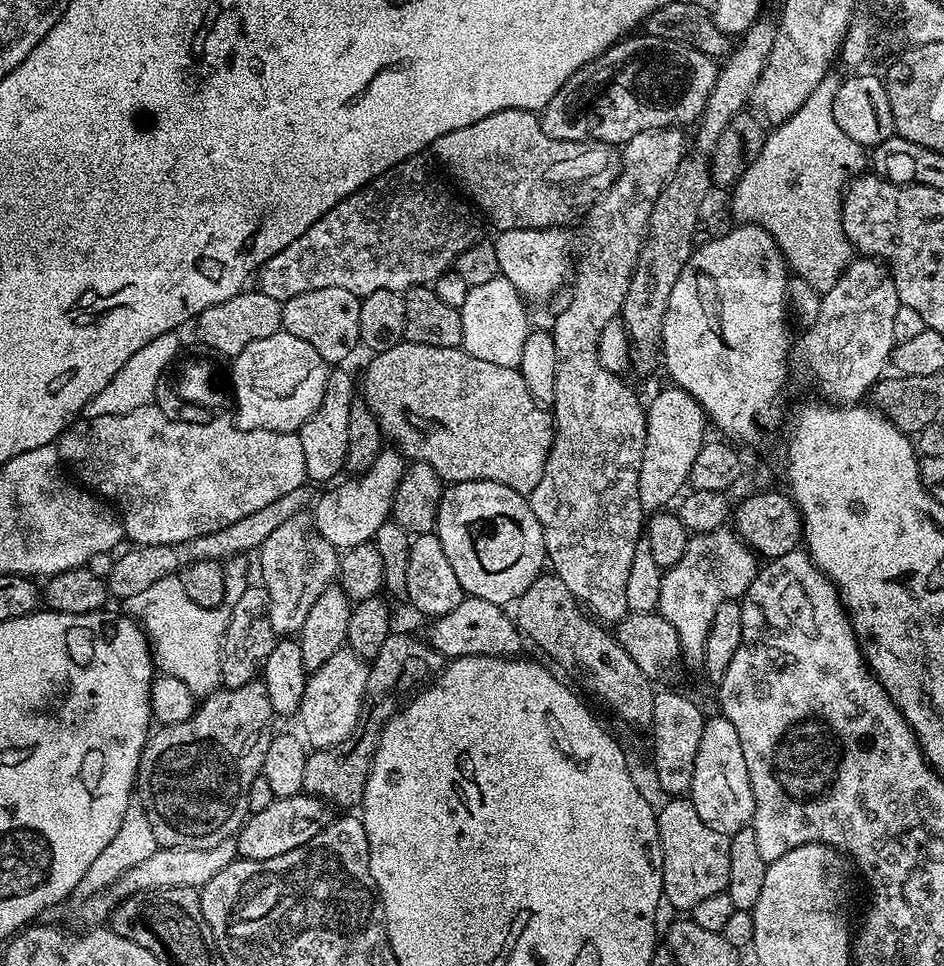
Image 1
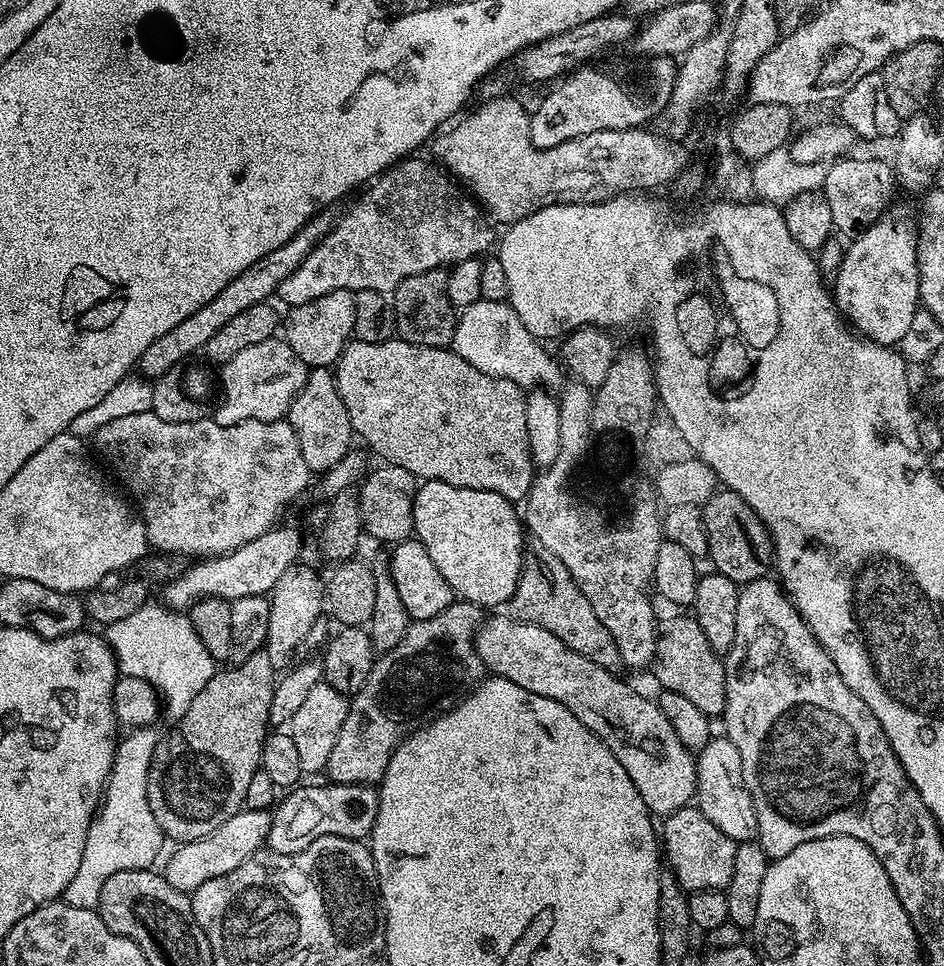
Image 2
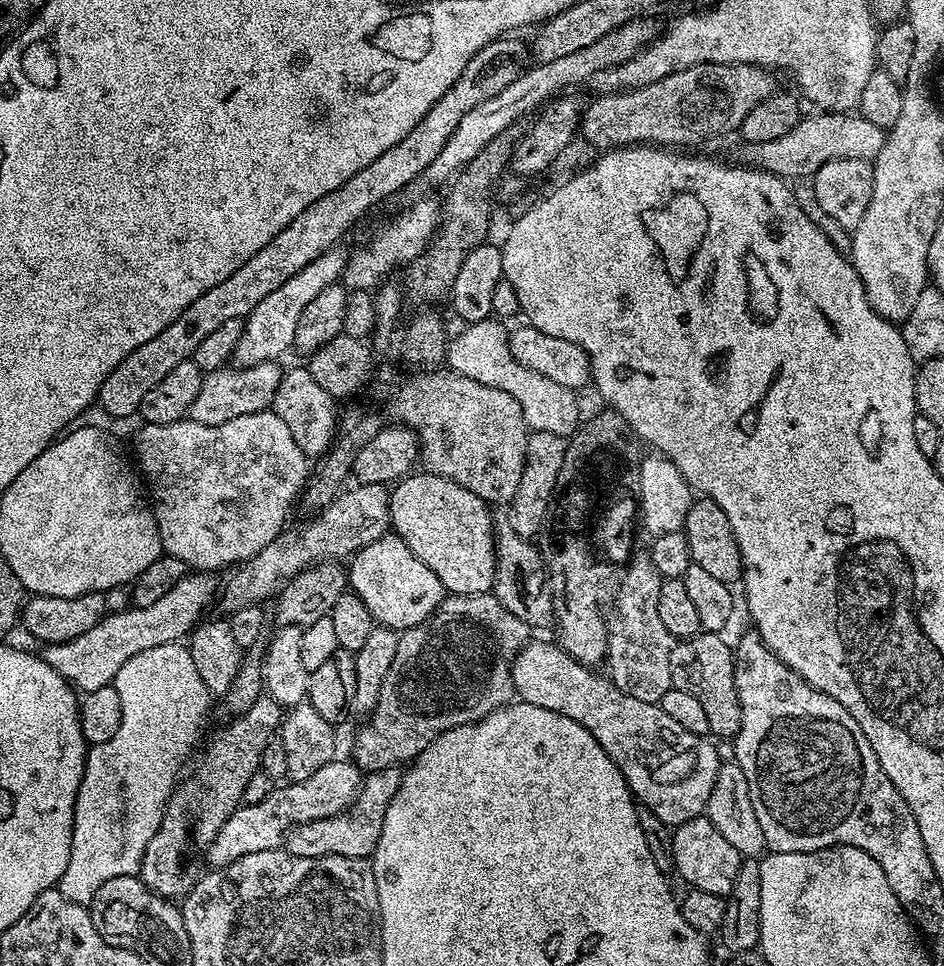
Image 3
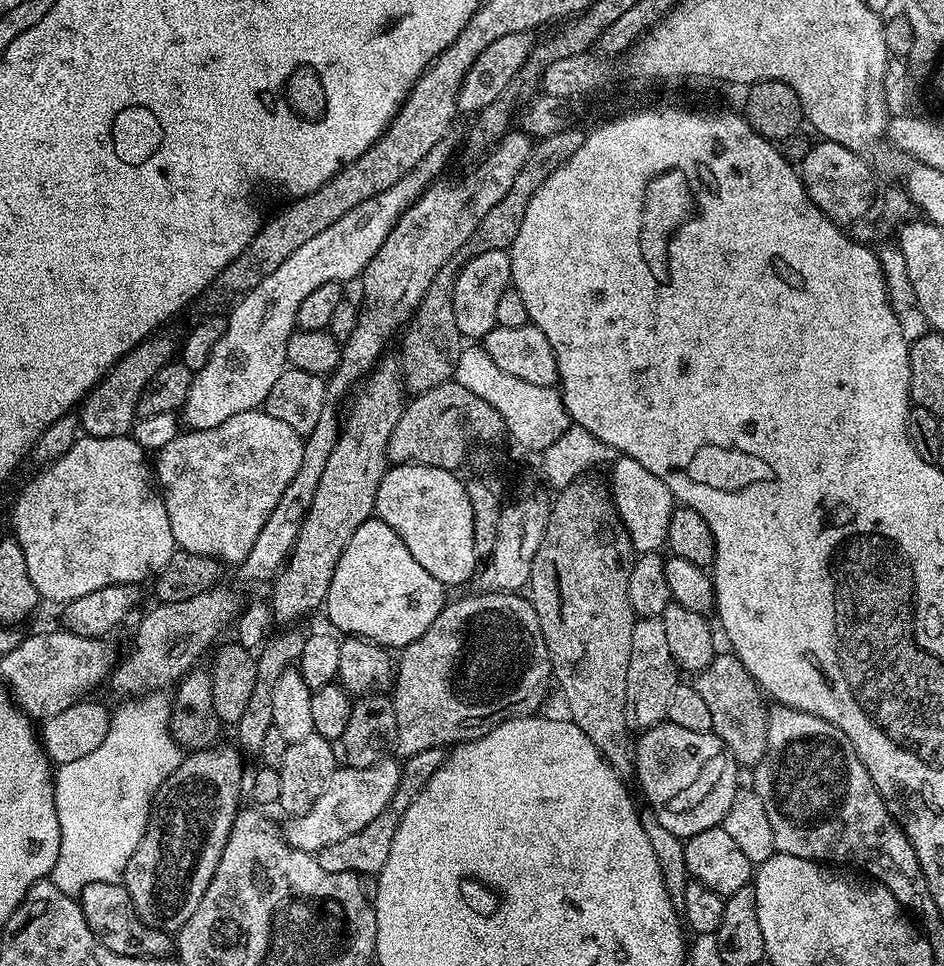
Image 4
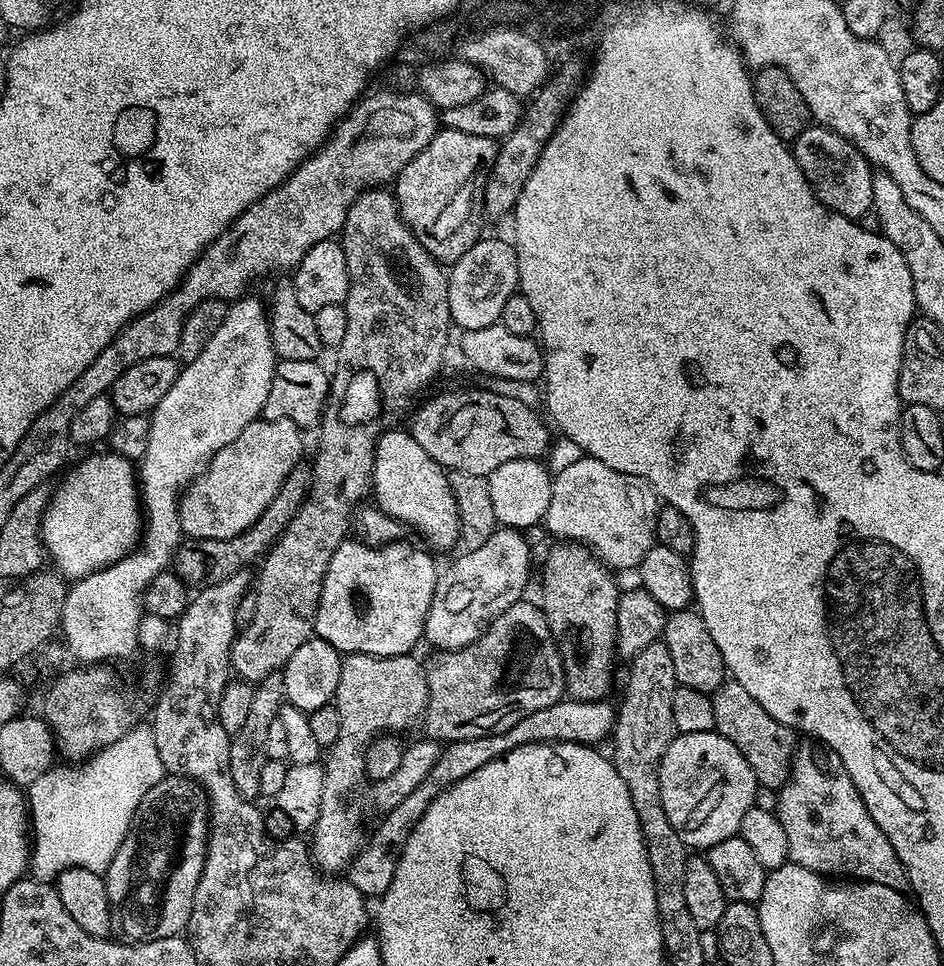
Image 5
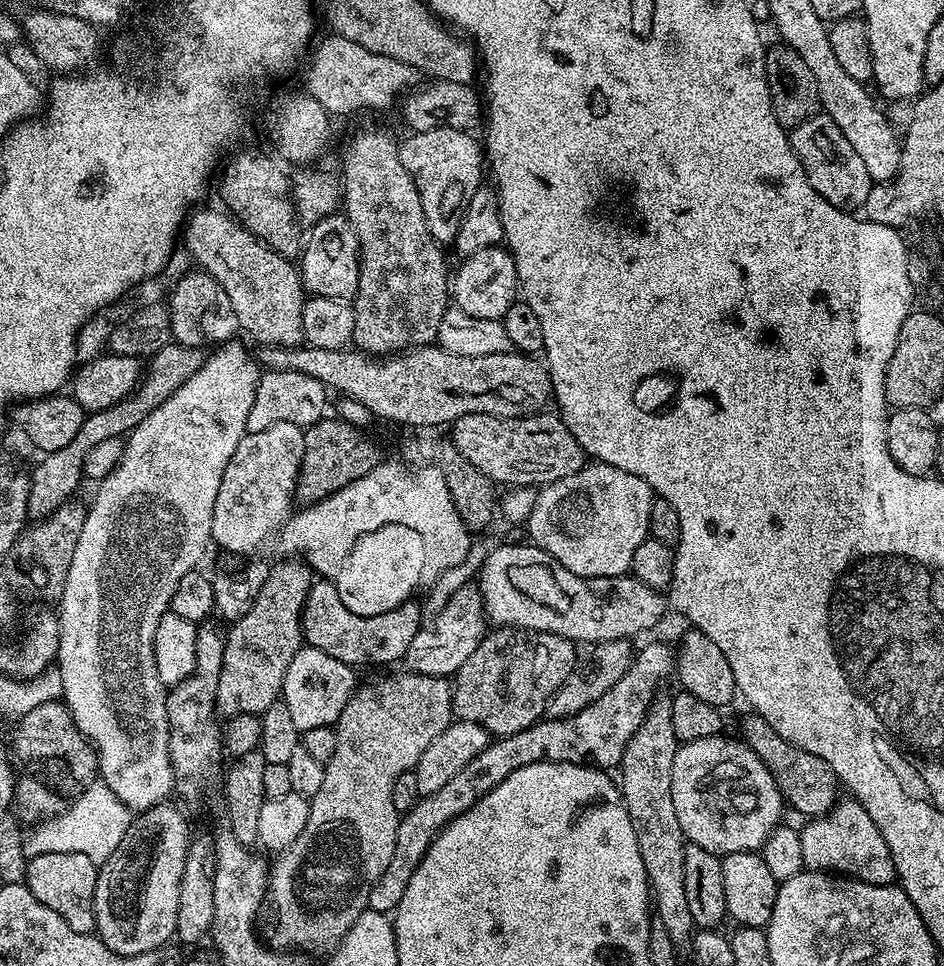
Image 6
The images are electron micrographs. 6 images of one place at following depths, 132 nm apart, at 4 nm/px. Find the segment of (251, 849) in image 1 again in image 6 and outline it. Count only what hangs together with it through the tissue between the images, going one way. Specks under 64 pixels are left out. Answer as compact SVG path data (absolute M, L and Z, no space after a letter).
M648 644L635 653L629 669L610 690L606 690L597 701L590 702L584 710L569 716L553 716L541 718L526 730L518 730L518 734L510 734L493 739L470 761L446 786L434 790L434 794L420 796L410 811L403 813L398 826L398 838L394 846L394 858L390 858L390 866L382 870L382 878L374 882L370 888L368 907L375 912L395 913L398 902L402 902L402 894L406 894L406 886L414 870L418 870L418 862L432 845L432 840L441 828L445 828L455 816L461 816L474 802L478 802L502 778L508 778L522 766L530 766L534 762L553 760L554 762L570 762L571 764L587 764L601 770L612 770L619 765L622 754L634 738L634 730L642 726L648 713L648 707L661 691L660 683L667 676L673 675L676 666L676 652L668 644Z

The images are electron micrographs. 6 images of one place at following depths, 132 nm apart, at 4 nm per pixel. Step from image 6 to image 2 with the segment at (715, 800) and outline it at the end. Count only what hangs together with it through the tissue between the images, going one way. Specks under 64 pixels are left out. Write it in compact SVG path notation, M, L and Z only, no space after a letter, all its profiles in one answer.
M511 615L496 616L493 620L485 619L476 632L476 649L482 658L485 669L491 675L501 676L514 686L522 686L522 690L530 690L530 694L542 694L542 698L554 698L554 702L562 702L586 730L590 730L601 740L622 762L622 770L630 774L630 782L638 790L642 802L648 807L653 817L663 818L679 808L689 807L696 795L696 756L693 749L682 746L678 734L674 734L674 726L670 726L670 718L662 714L659 703L655 699L647 700L640 692L635 692L624 680L616 677L611 668L598 666L590 658L582 658L562 638L554 638L550 630L542 630L542 626L524 624Z

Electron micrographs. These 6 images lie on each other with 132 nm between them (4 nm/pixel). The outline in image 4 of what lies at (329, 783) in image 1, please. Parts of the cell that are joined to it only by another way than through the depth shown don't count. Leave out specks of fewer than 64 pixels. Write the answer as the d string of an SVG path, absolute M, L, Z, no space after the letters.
M483 592L476 596L466 596L462 600L445 603L443 610L430 622L430 630L422 634L414 642L410 642L399 653L394 664L394 687L390 695L394 706L394 718L398 718L398 734L396 735L395 751L401 757L407 758L414 754L422 754L422 750L431 748L444 748L445 746L455 746L466 740L477 740L482 738L494 726L501 724L503 720L510 720L514 716L530 716L541 711L540 703L544 700L544 695L548 692L548 682L553 679L550 654L547 652L547 644L542 634L542 626L538 622L538 614L531 599L515 592Z

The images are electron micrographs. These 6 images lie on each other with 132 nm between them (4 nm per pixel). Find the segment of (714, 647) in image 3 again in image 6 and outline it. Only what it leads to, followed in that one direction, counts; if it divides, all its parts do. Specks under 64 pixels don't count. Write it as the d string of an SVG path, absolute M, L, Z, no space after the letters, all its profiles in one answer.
M748 714L741 722L740 732L744 743L750 750L754 750L754 754L758 754L758 758L762 758L766 770L770 770L778 790L784 795L785 805L791 811L793 808L794 811L801 812L804 818L815 818L826 815L834 807L838 799L838 781L834 770L830 770L830 766L822 762L818 754L810 754L786 742L782 734L775 732L764 719L755 714Z

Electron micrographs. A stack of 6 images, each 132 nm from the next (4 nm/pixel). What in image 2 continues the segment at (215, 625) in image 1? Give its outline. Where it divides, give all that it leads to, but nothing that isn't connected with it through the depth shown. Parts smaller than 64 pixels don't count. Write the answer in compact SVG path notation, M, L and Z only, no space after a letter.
M160 602L143 604L134 614L122 618L122 622L107 625L106 639L116 655L119 671L150 681L172 718L179 718L188 709L198 690L202 690L218 670L217 660L202 646L202 638L198 638L191 619L183 611Z

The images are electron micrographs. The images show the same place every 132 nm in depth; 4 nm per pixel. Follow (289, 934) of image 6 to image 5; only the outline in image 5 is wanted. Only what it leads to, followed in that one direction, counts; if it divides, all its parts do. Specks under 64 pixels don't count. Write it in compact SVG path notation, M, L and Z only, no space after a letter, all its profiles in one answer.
M353 652L345 655L340 662L340 673L338 674L338 690L336 691L335 706L338 710L339 729L338 742L334 742L331 748L327 749L326 759L323 761L322 767L324 769L324 781L322 782L322 806L318 814L318 822L312 828L310 833L310 855L312 863L316 865L317 869L324 874L340 874L343 873L350 865L352 860L360 852L361 848L366 843L366 832L363 832L356 824L351 824L348 821L348 816L344 811L348 808L348 795L359 786L360 783L365 783L366 777L364 774L364 755L366 750L376 739L385 734L404 734L404 731L411 726L412 723L419 721L423 717L424 709L428 707L428 674L423 663L419 664L415 660L415 655L409 654L407 656L371 656L370 654L362 654L361 652Z

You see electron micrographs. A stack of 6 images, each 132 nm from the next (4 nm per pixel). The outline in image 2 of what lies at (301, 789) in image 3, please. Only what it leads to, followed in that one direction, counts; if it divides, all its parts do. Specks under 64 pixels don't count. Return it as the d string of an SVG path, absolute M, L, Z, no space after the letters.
M242 810L234 814L234 818L226 818L218 830L214 830L206 838L197 840L185 840L179 845L180 848L162 867L162 875L174 890L196 892L202 882L210 882L210 878L222 878L222 874L230 874L230 870L235 870L237 866L242 866L246 858L250 858L255 852L261 851L265 847L272 812L262 810Z

